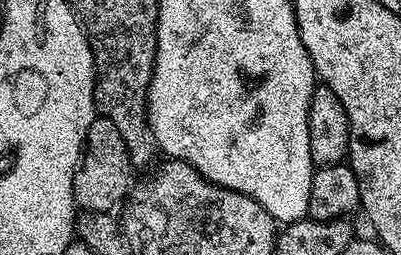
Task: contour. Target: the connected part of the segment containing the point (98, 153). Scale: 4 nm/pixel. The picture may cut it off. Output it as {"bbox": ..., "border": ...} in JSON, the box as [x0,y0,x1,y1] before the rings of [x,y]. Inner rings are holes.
{"bbox":[74,115,130,213],"border":[[[99,115],[90,123],[90,131],[84,140],[84,152],[76,166],[74,175],[74,199],[83,211],[112,213],[127,198],[130,192],[128,181],[128,148],[122,139],[122,131],[110,123],[110,119]]]}

